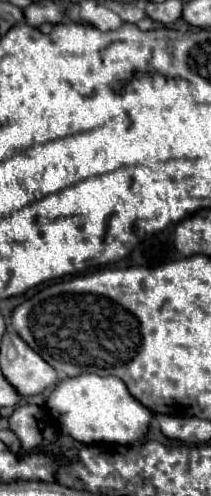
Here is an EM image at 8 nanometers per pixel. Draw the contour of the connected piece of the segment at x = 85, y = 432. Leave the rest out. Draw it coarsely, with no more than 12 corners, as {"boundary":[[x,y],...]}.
{"boundary":[[68,377],[46,407],[80,443],[140,441],[154,413],[118,377]]}

